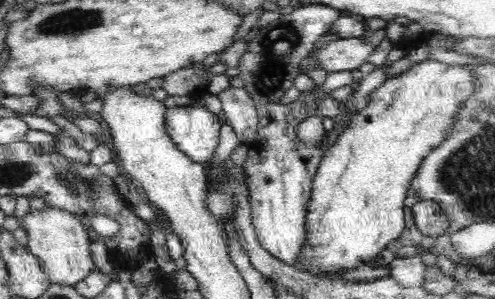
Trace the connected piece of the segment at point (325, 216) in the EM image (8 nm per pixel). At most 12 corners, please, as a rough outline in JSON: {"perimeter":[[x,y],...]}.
{"perimeter":[[461,65],[386,78],[324,152],[298,269],[356,268],[473,91]]}

